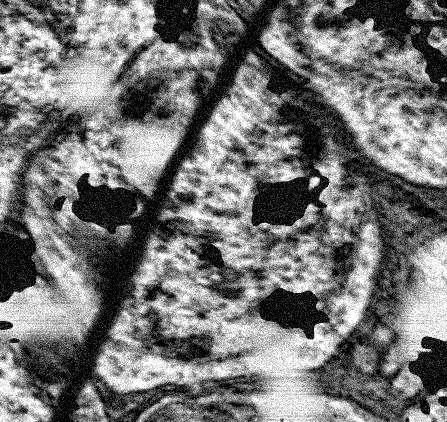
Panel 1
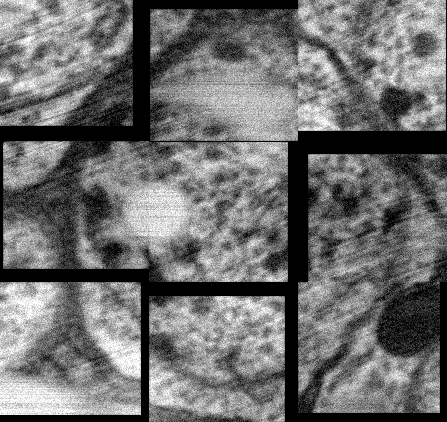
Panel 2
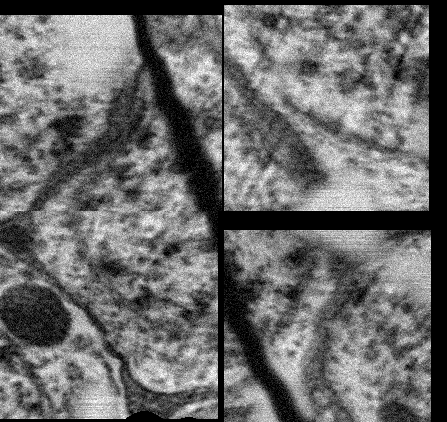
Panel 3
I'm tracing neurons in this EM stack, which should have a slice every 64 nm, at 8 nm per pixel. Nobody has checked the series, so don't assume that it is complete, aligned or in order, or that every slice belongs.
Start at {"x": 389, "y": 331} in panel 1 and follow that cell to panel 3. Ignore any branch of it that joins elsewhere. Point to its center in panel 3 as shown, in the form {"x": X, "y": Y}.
{"x": 320, "y": 399}

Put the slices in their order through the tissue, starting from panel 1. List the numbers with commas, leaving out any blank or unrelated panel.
1, 2, 3

